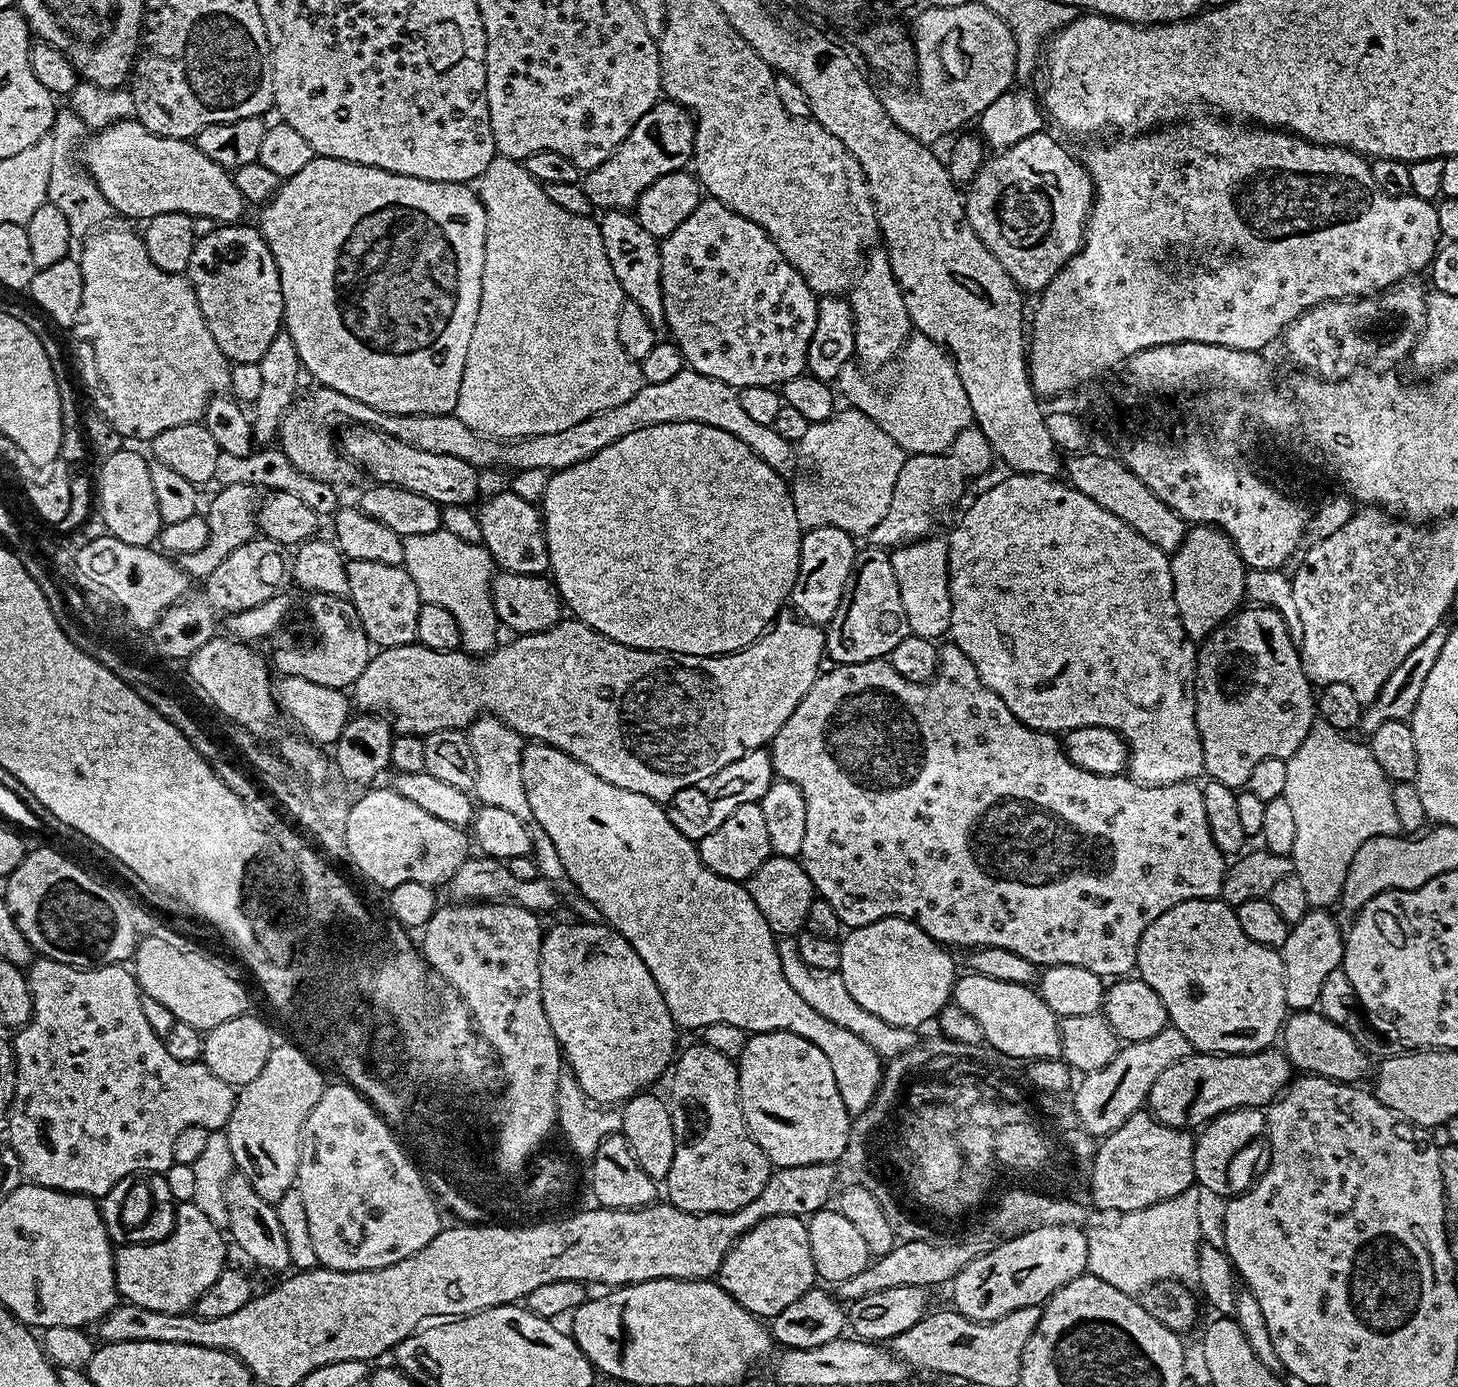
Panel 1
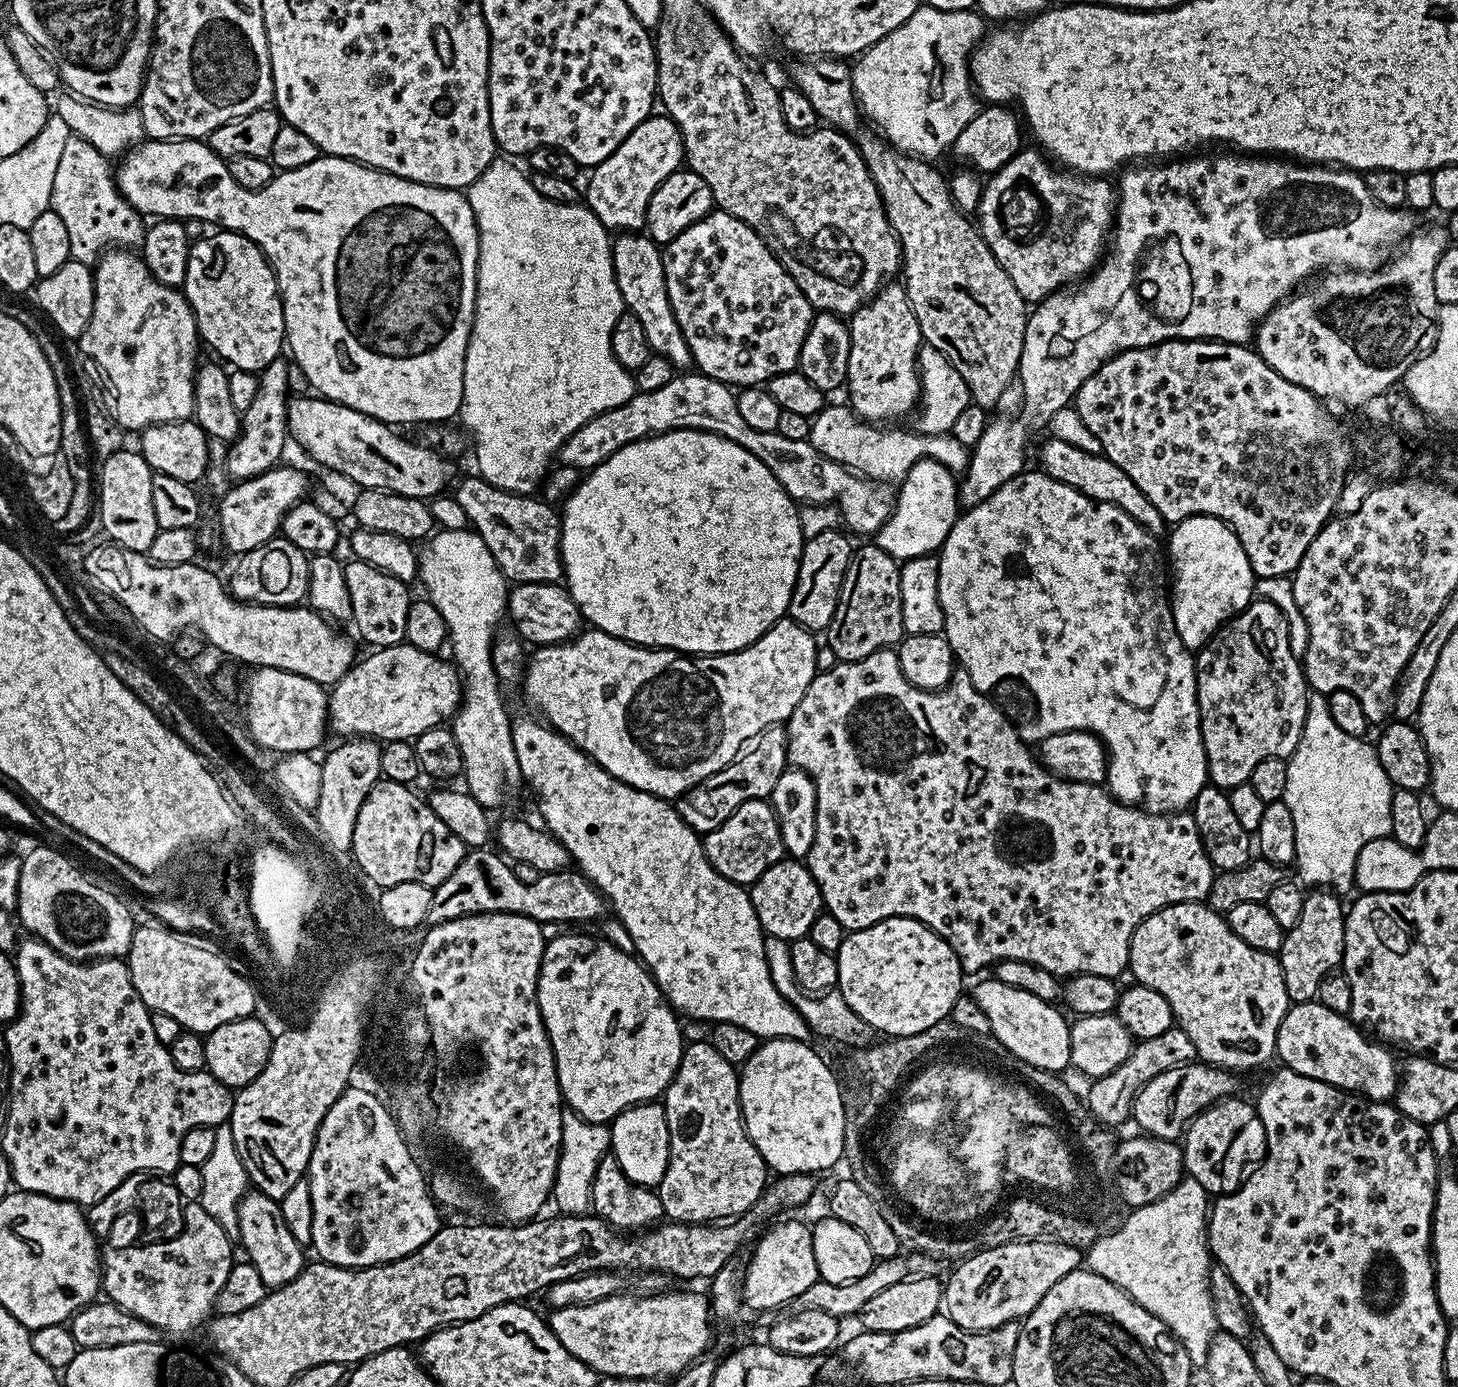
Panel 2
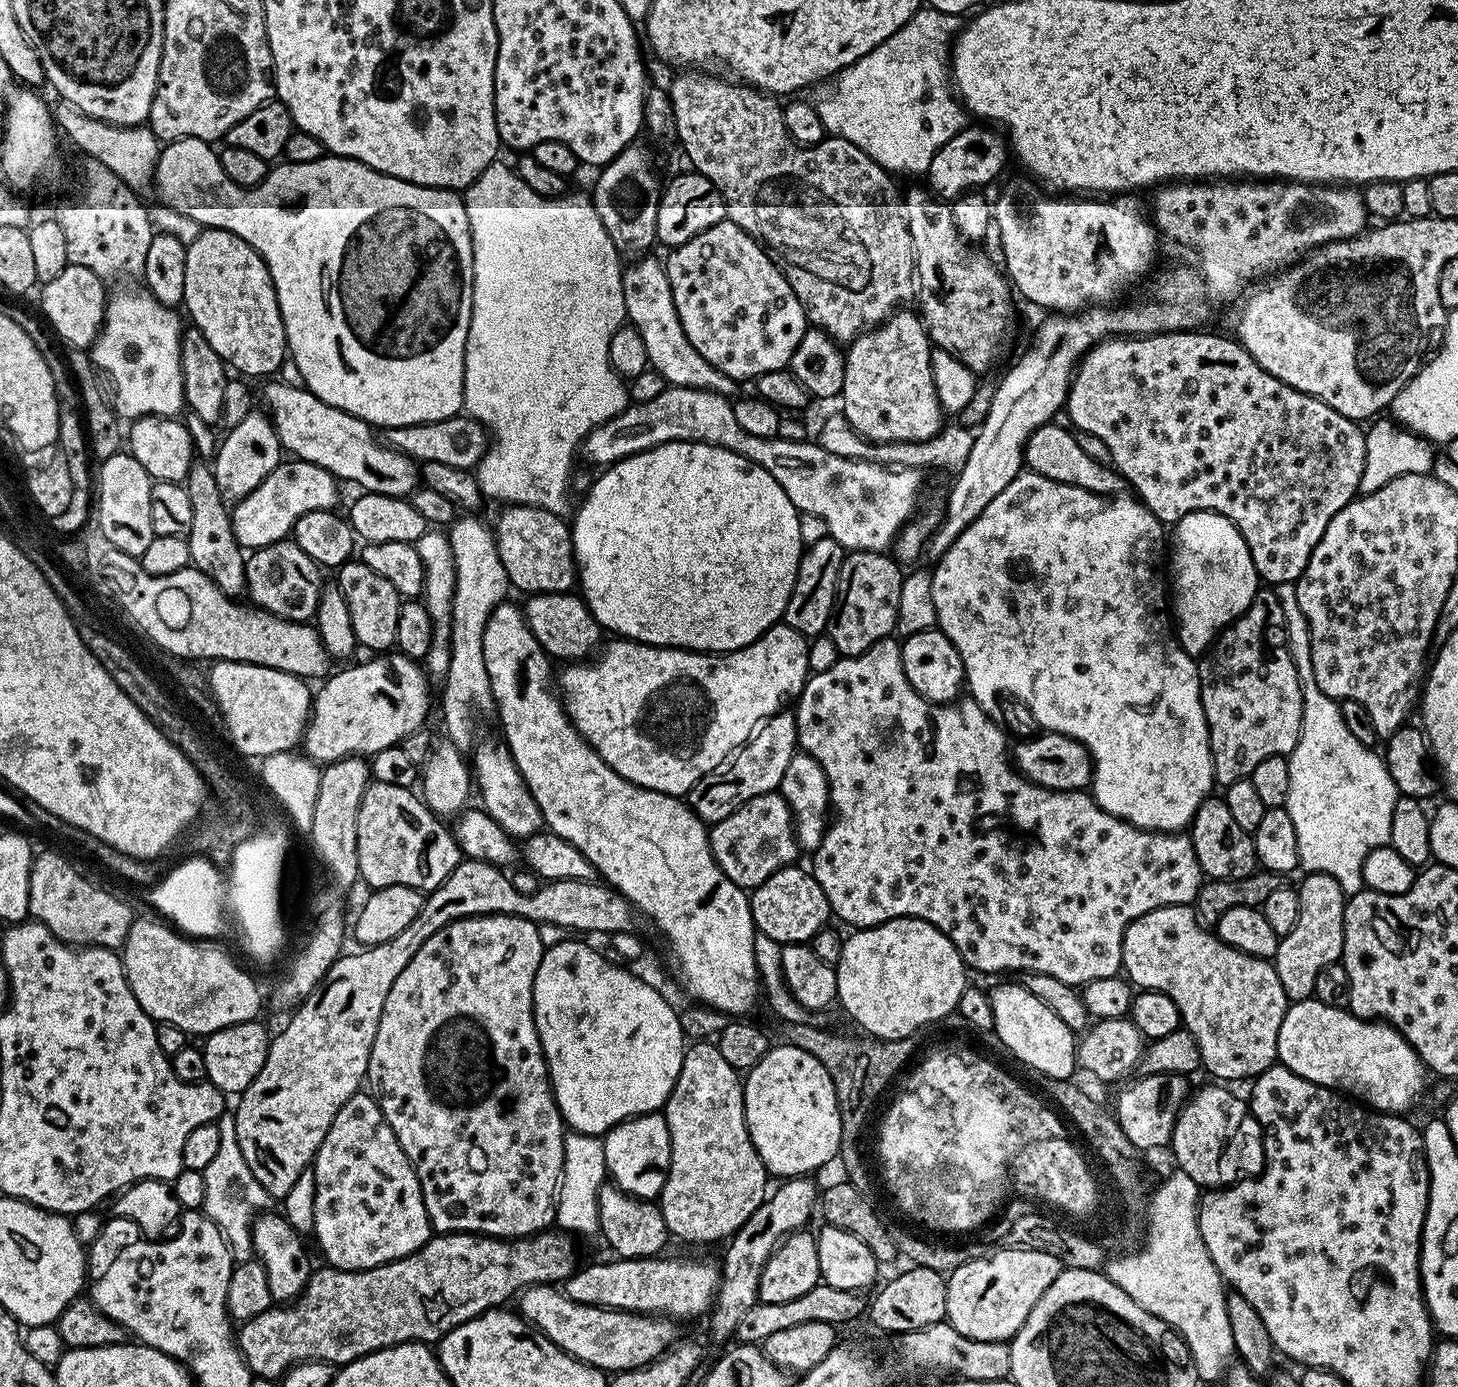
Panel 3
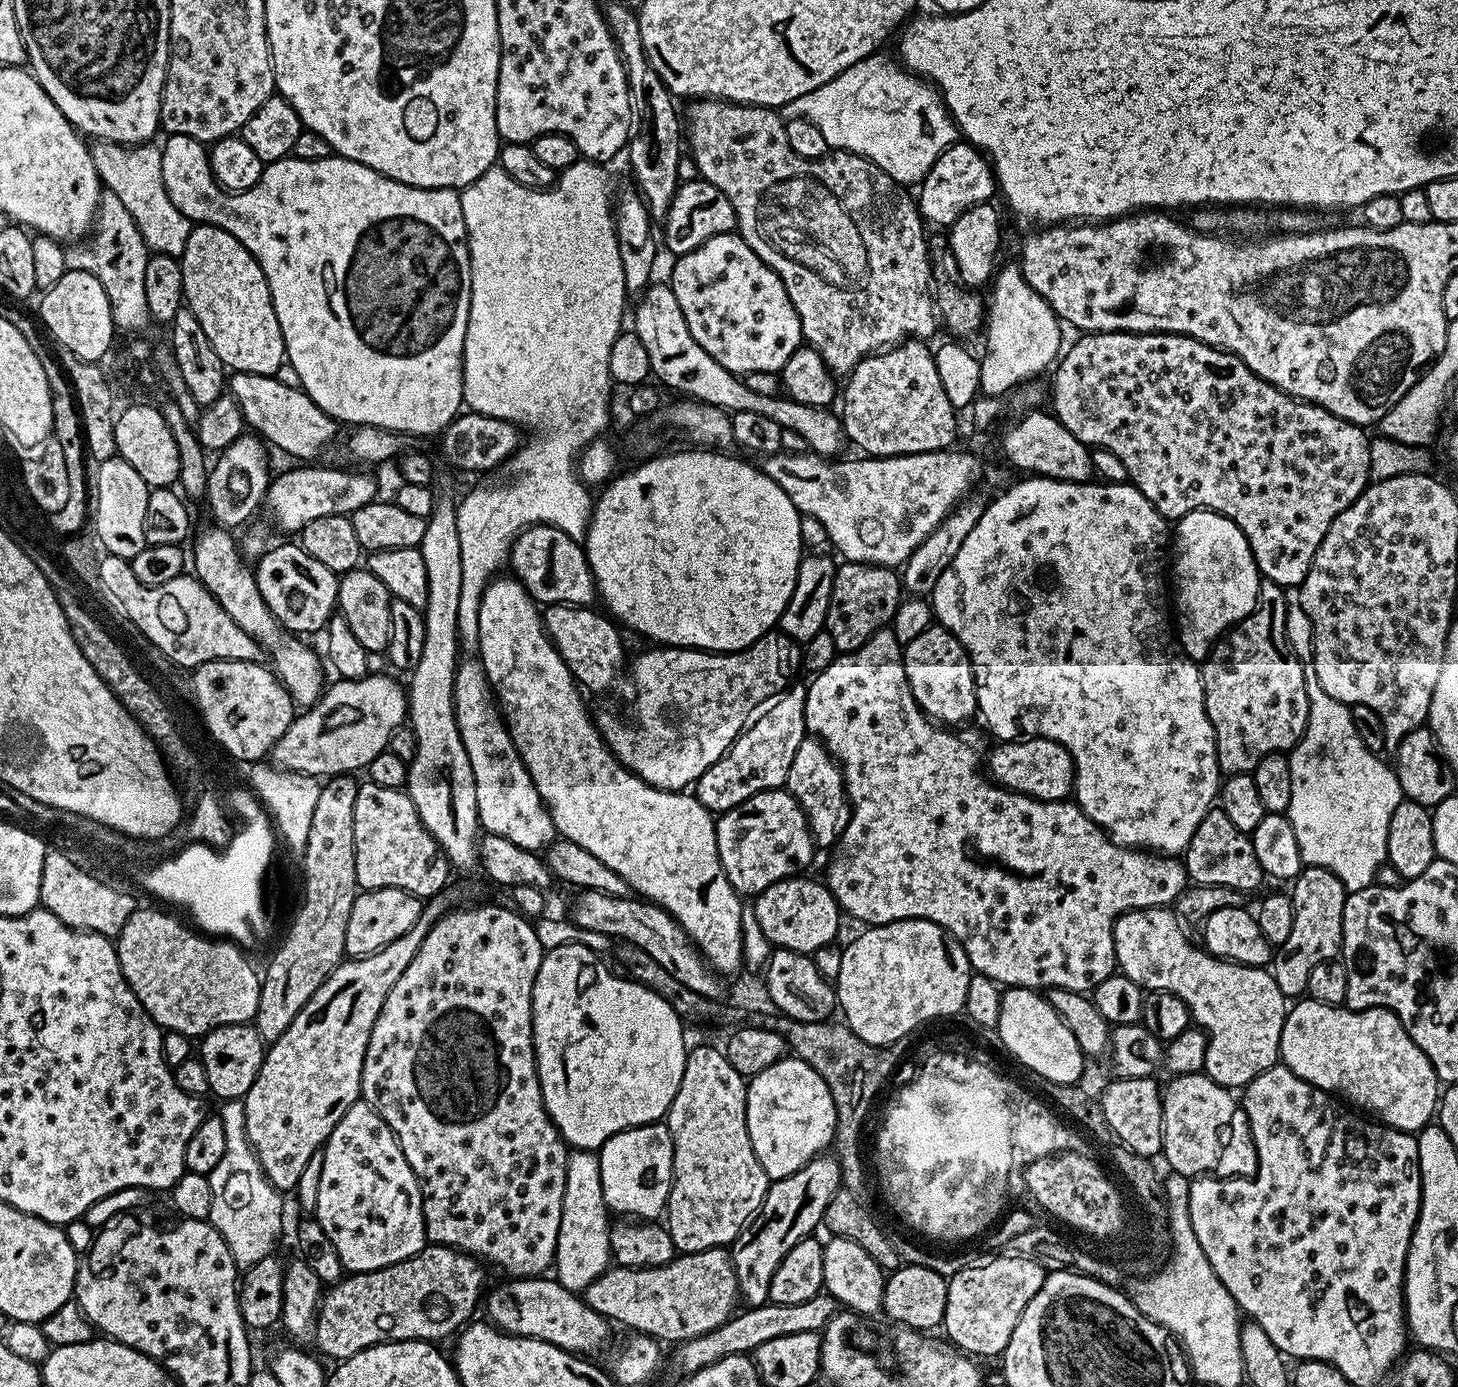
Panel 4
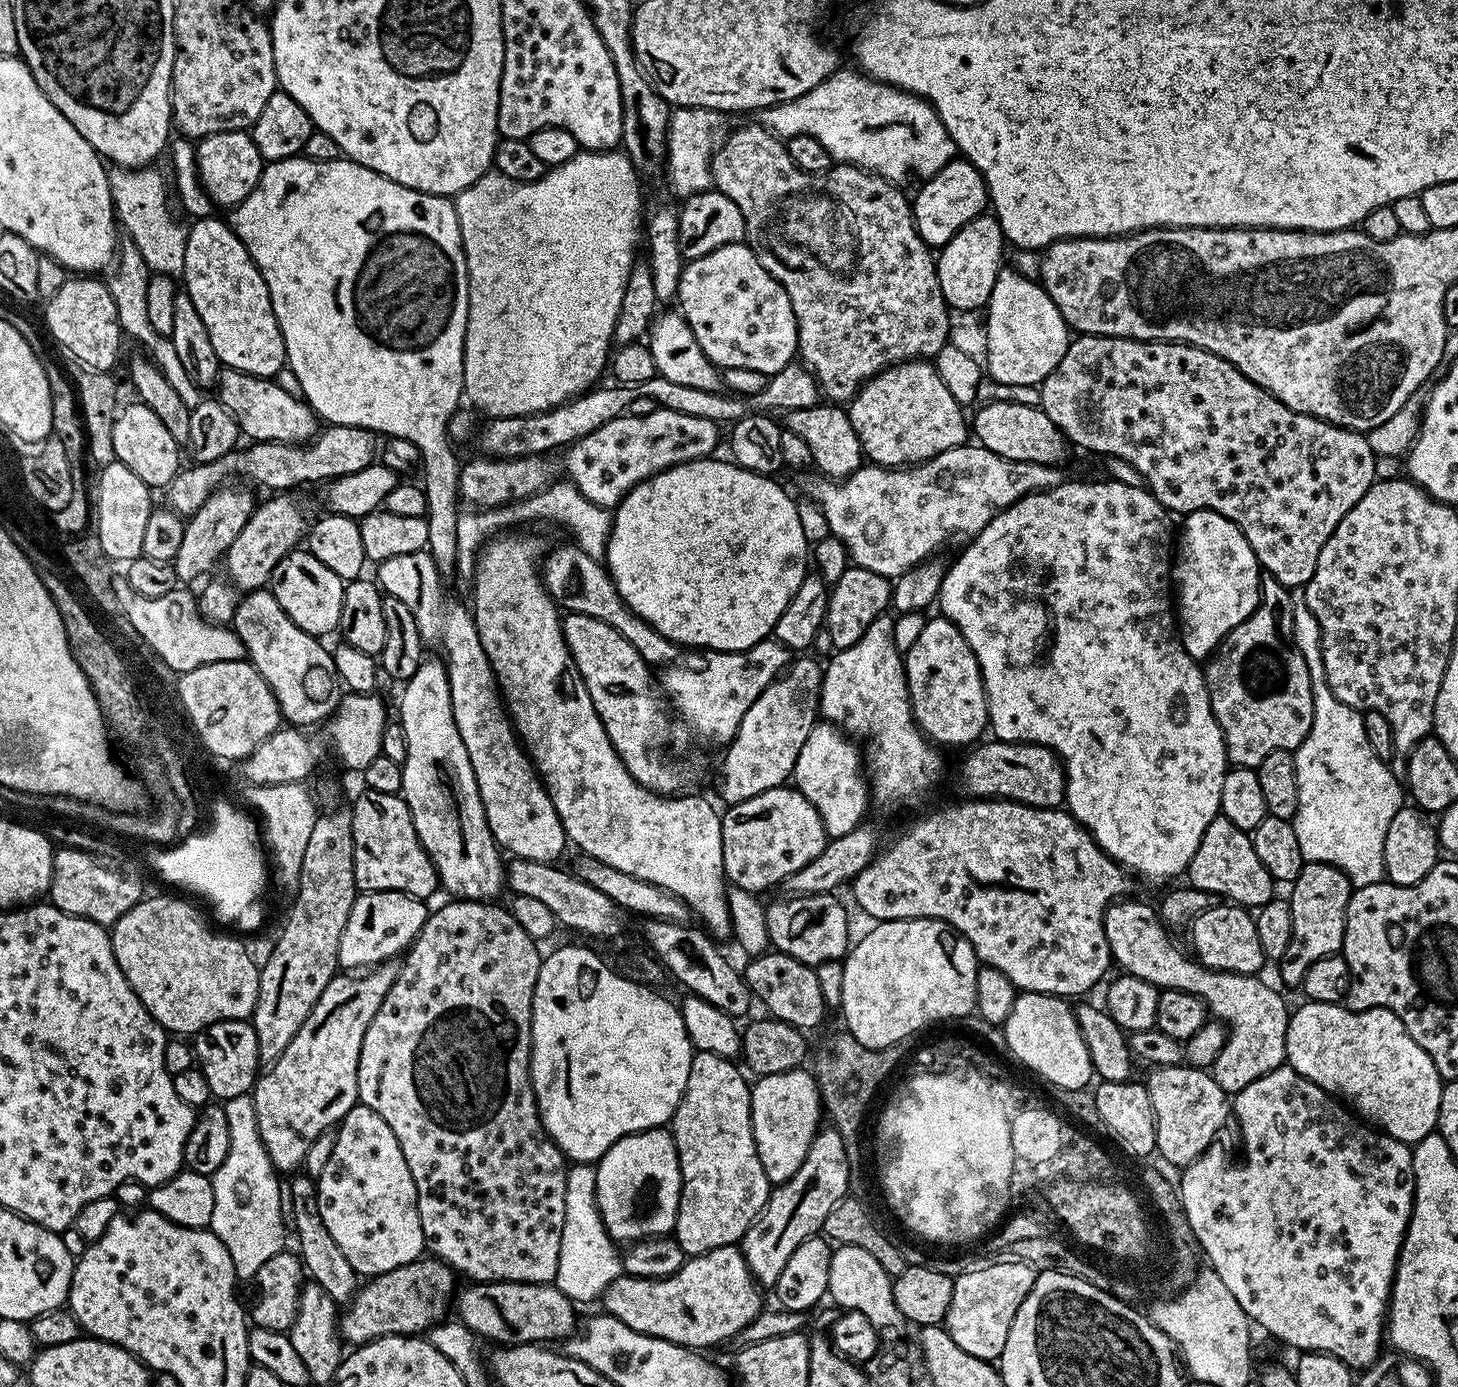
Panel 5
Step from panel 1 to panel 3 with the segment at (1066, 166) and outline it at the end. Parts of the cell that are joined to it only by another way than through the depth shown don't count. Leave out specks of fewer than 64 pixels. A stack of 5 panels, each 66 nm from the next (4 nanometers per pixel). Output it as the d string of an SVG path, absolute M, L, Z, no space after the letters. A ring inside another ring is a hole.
M1023 179L1010 181L1004 193L994 200L994 232L1000 235L1000 248L1004 251L1002 268L1011 287L1030 303L1056 314L1075 314L1089 306L1108 306L1121 299L1119 296L1128 284L1142 279L1151 270L1156 260L1158 233L1145 209L1144 212L1140 209L1135 195L1061 198L1049 194L1039 183Z

